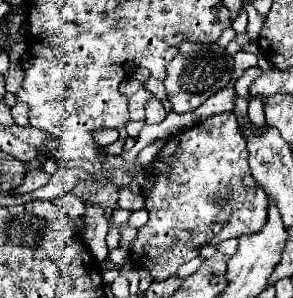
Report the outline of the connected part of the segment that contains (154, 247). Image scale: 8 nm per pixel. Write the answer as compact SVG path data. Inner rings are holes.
M234 112L210 116L172 136L150 164L154 188L144 196L150 220L132 240L130 258L146 268L154 282L162 282L198 256L206 244L256 234L266 224L266 194L254 182L248 166L246 138L238 130Z

